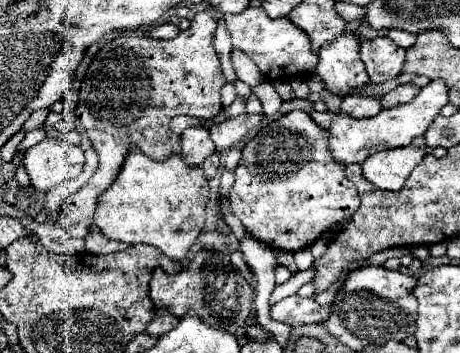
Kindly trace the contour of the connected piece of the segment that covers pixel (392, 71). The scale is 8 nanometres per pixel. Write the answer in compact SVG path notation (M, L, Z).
M379 36L361 44L361 60L367 68L371 82L385 82L397 78L405 64L405 48L397 46L391 38Z

